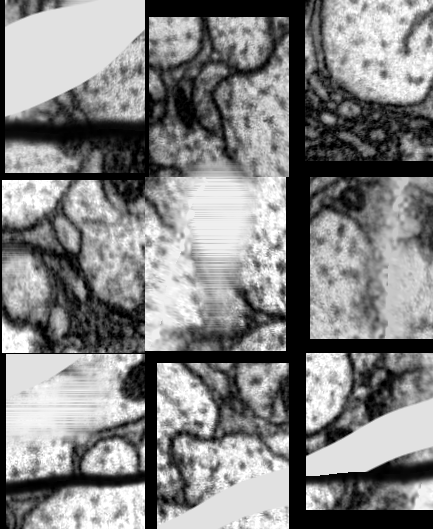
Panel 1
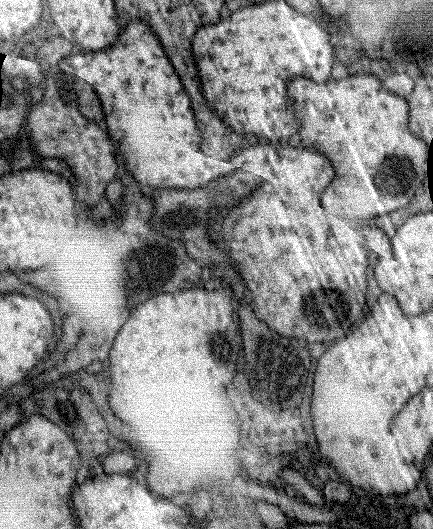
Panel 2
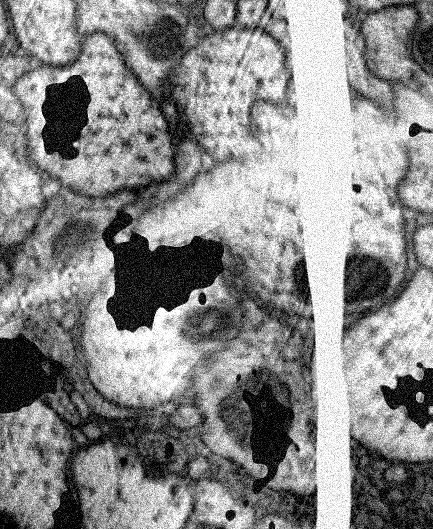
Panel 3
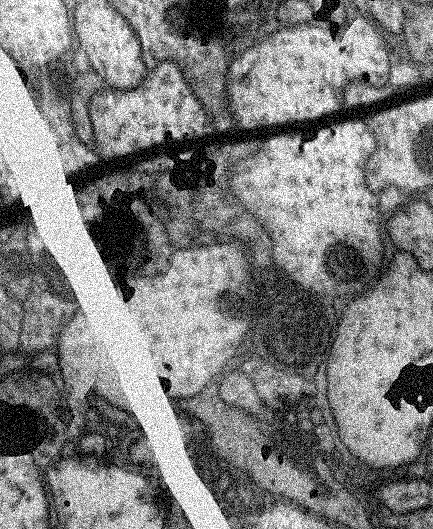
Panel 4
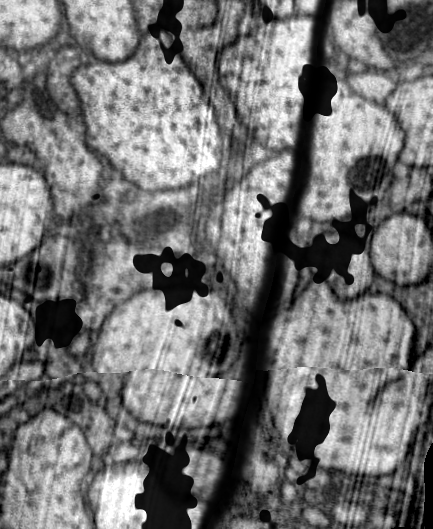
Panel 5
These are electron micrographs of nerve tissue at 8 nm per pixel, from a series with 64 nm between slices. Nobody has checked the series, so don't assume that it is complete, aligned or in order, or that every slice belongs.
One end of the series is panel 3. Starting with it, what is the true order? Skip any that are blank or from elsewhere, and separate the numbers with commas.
3, 5, 1, 2, 4

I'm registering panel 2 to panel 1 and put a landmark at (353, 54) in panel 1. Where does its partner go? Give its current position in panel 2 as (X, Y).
(342, 432)

